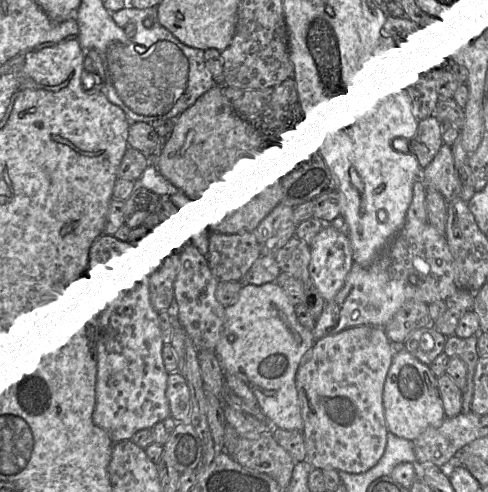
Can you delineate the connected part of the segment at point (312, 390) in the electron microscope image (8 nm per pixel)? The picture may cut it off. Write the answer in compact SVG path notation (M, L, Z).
M359 325L344 329L337 334L327 335L316 340L312 348L303 356L303 363L296 372L296 389L301 407L301 415L304 423L303 437L306 448L306 460L319 469L335 469L337 471L345 471L348 473L364 473L375 466L384 453L388 428L384 415L383 406L383 390L387 373L392 362L392 346L384 332L384 327L372 325Z

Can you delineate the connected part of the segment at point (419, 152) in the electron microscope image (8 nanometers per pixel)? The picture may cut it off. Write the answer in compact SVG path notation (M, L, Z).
M430 115L417 123L417 133L410 141L410 151L415 155L421 168L426 167L442 144L439 122Z

